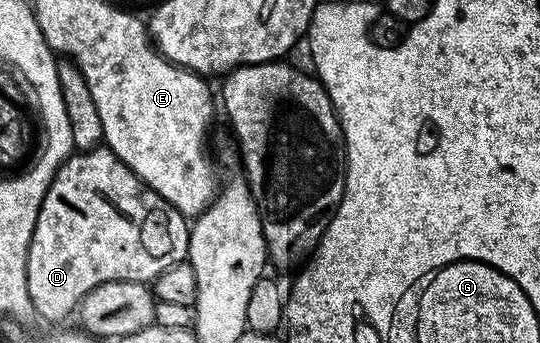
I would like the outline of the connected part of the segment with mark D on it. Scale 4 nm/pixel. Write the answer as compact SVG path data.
M99 146L87 152L75 151L54 175L48 194L36 218L36 230L28 246L26 281L32 306L46 320L66 320L75 315L82 300L102 283L132 282L149 285L168 266L190 255L190 224L156 190L152 190L111 148Z

